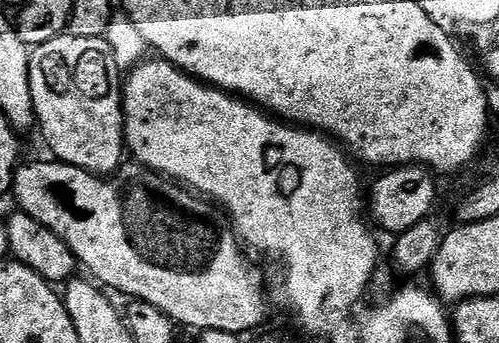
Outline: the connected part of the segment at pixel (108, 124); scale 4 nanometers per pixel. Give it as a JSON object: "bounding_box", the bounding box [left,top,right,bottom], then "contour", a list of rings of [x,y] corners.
{"bounding_box":[31,34,126,176],"contour":[[[64,34],[33,48],[31,63],[31,98],[34,99],[37,126],[51,153],[65,165],[78,166],[96,176],[113,176],[126,157],[122,70],[117,67],[113,49],[105,38],[85,39]]]}

